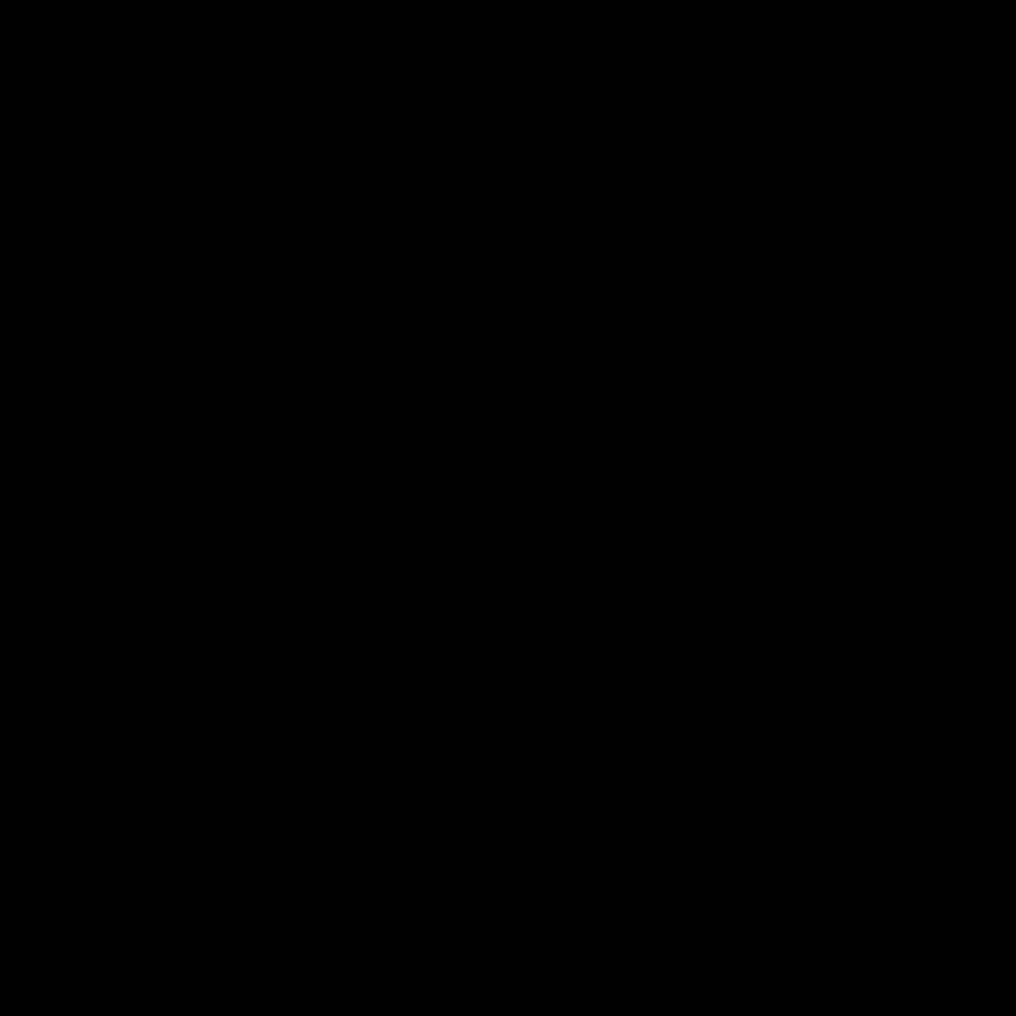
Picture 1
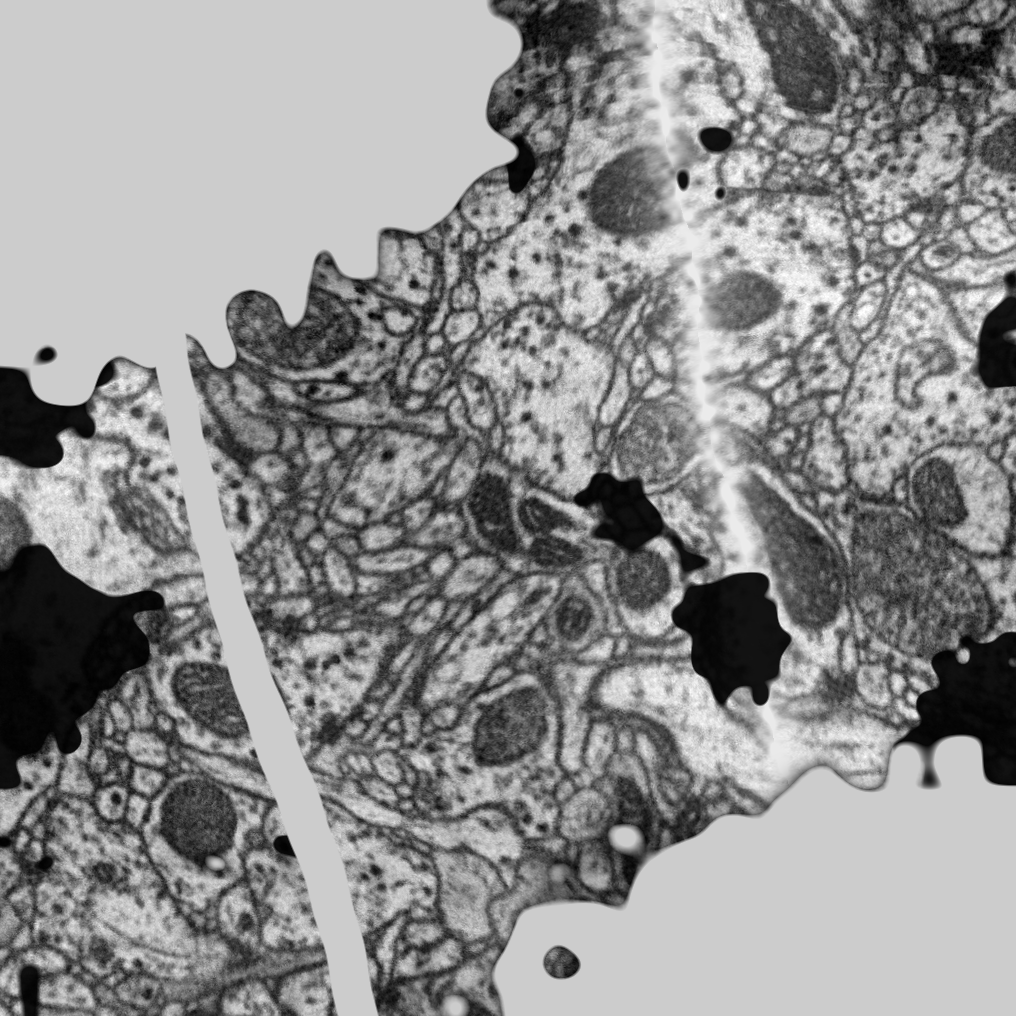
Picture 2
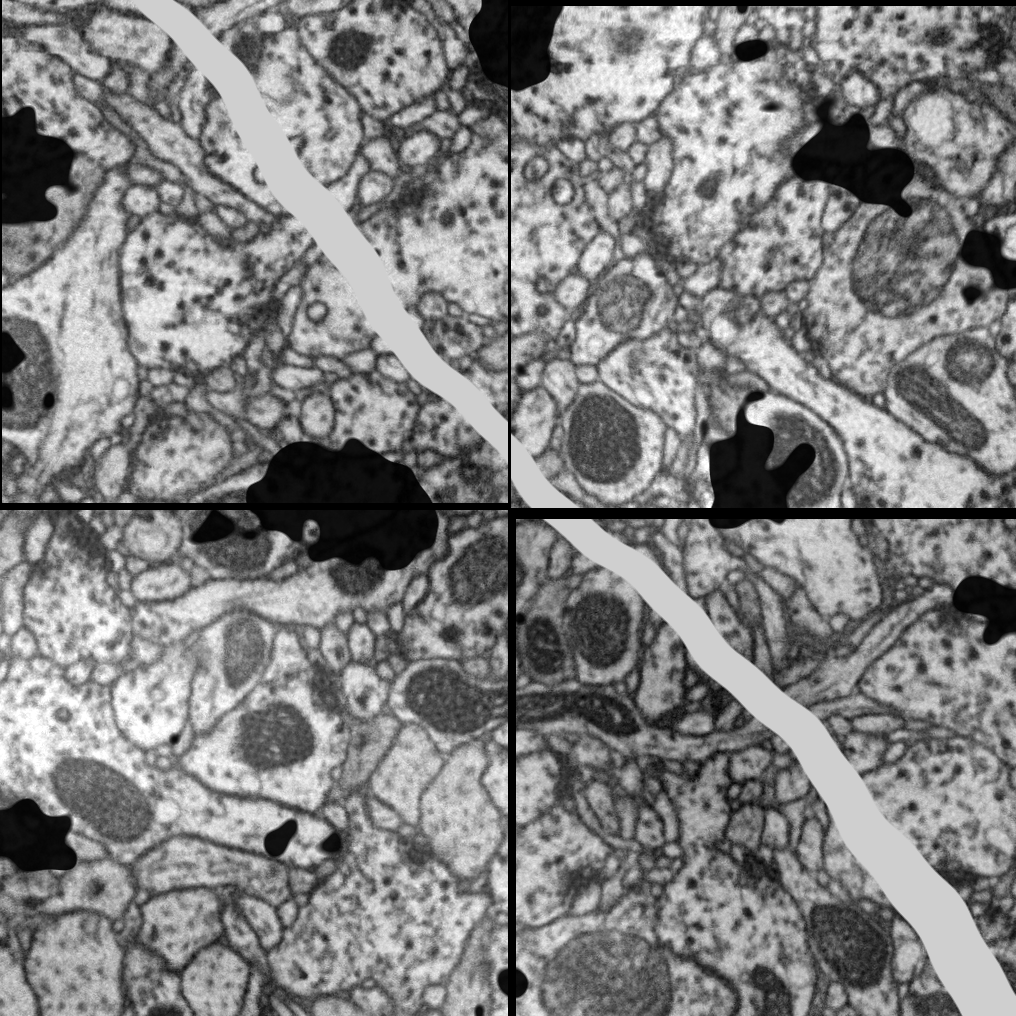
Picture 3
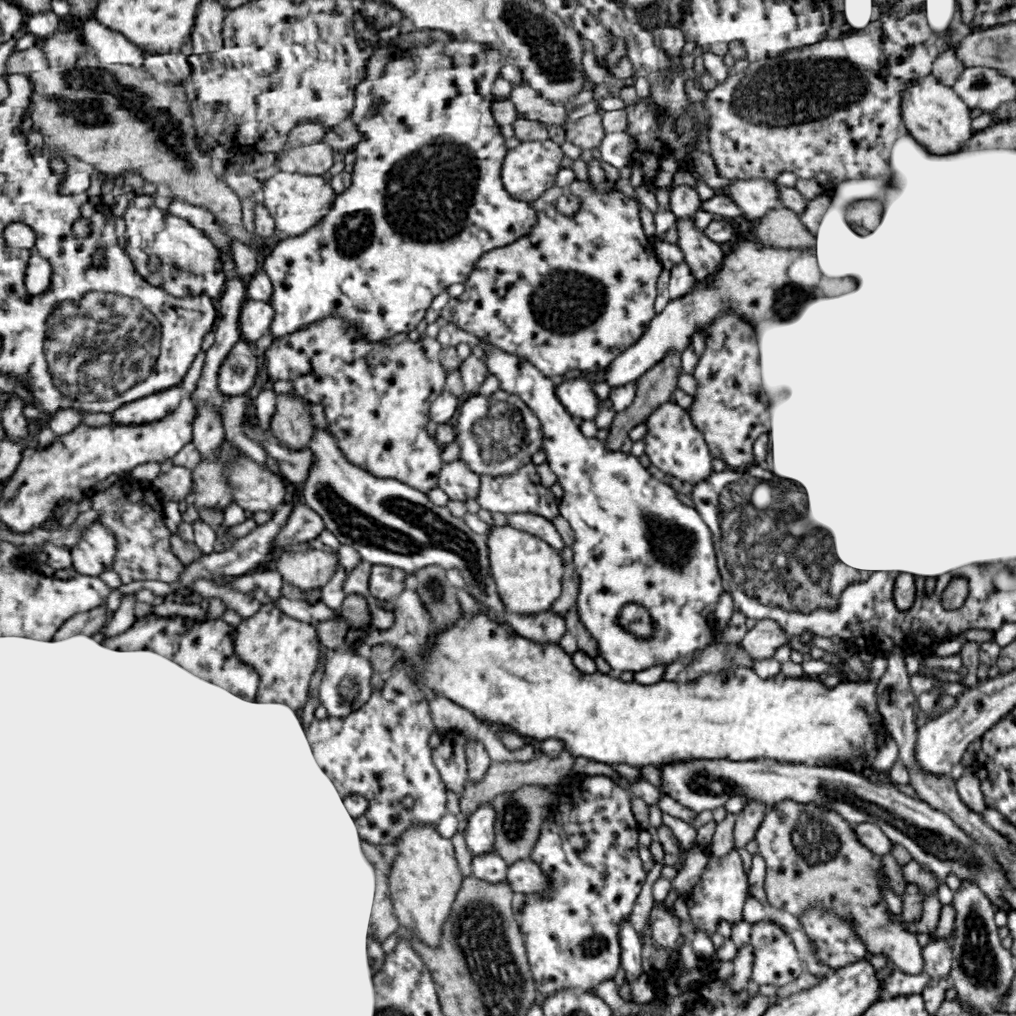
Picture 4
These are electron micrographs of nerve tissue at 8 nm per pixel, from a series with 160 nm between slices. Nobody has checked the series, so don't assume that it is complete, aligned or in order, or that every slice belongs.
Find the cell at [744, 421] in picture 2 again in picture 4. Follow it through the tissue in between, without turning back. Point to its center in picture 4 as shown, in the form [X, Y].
[576, 394]

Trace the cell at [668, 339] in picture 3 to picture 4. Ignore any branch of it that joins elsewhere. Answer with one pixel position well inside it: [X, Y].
[521, 492]

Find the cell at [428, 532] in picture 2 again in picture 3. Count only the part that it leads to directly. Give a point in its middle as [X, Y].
[456, 338]

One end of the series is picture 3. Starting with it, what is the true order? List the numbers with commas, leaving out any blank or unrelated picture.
3, 2, 4

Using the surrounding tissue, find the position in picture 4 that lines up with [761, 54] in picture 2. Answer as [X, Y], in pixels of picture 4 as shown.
[520, 53]

